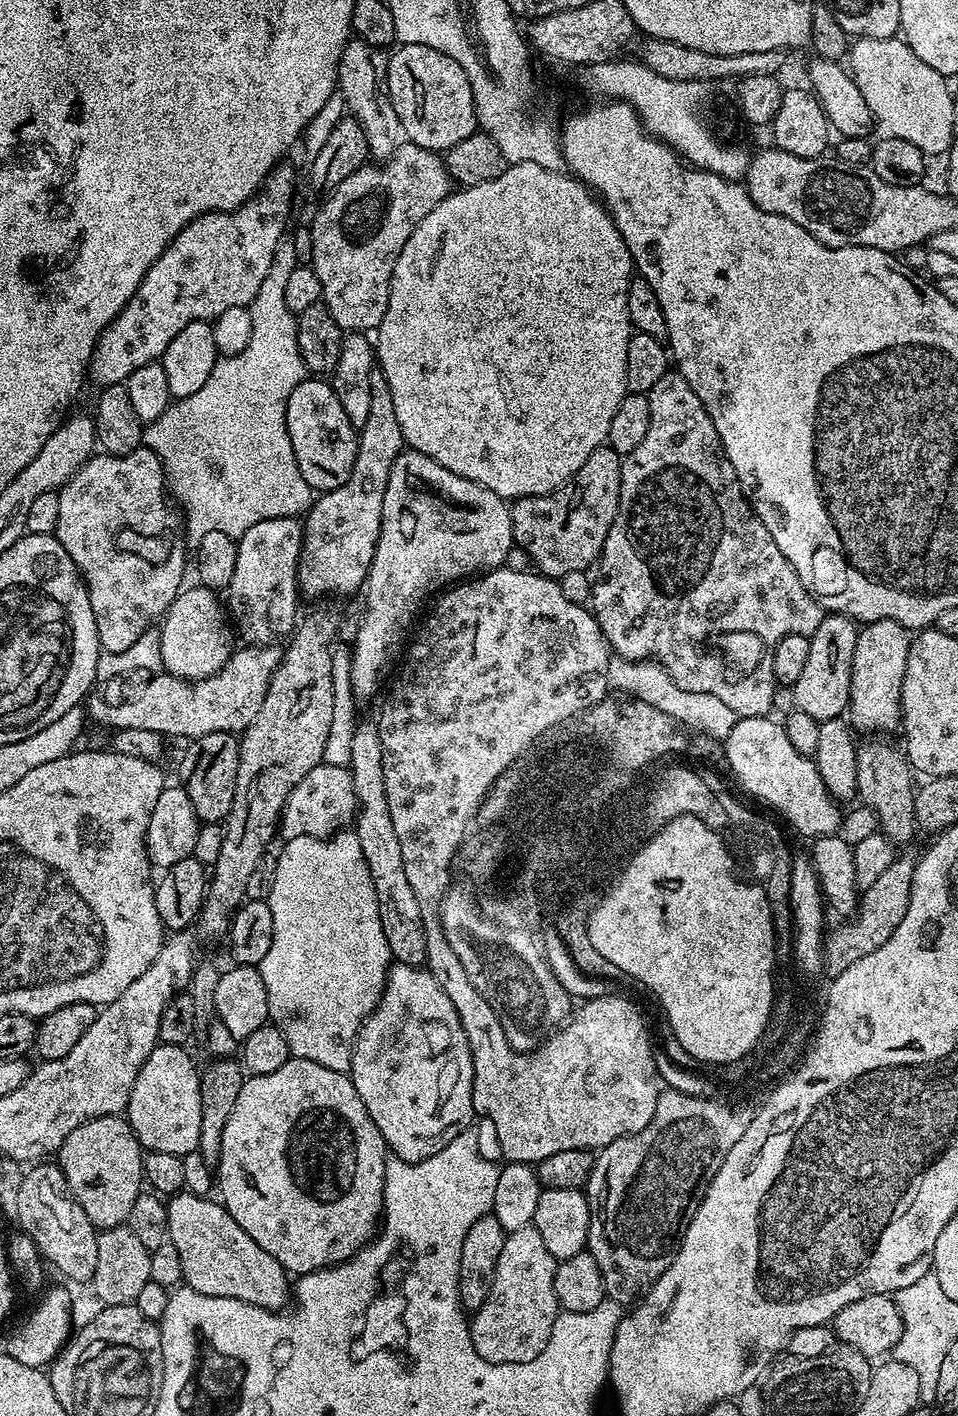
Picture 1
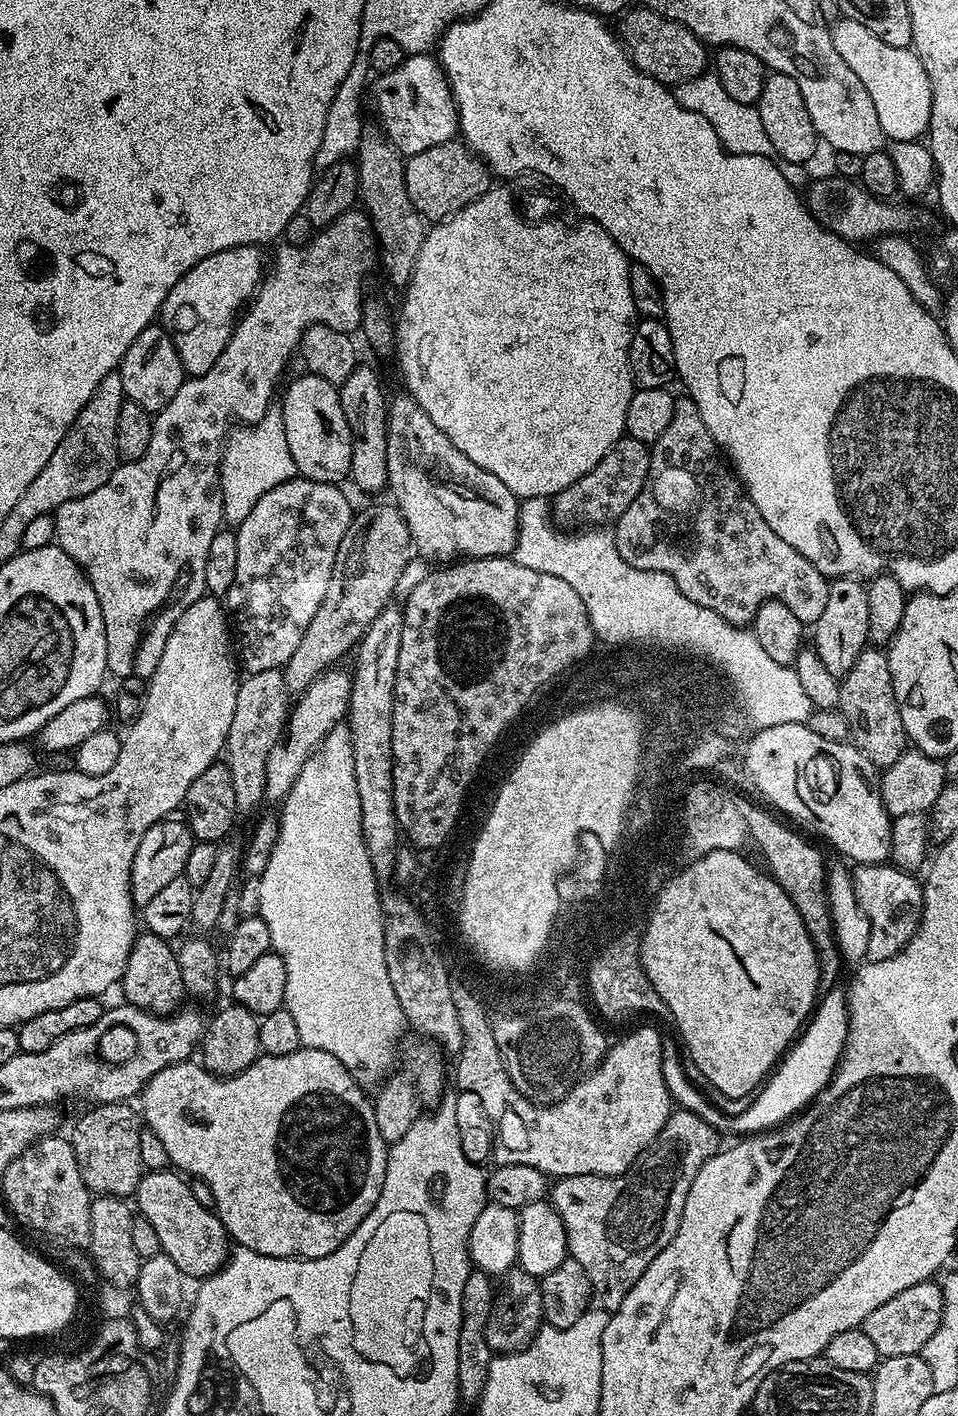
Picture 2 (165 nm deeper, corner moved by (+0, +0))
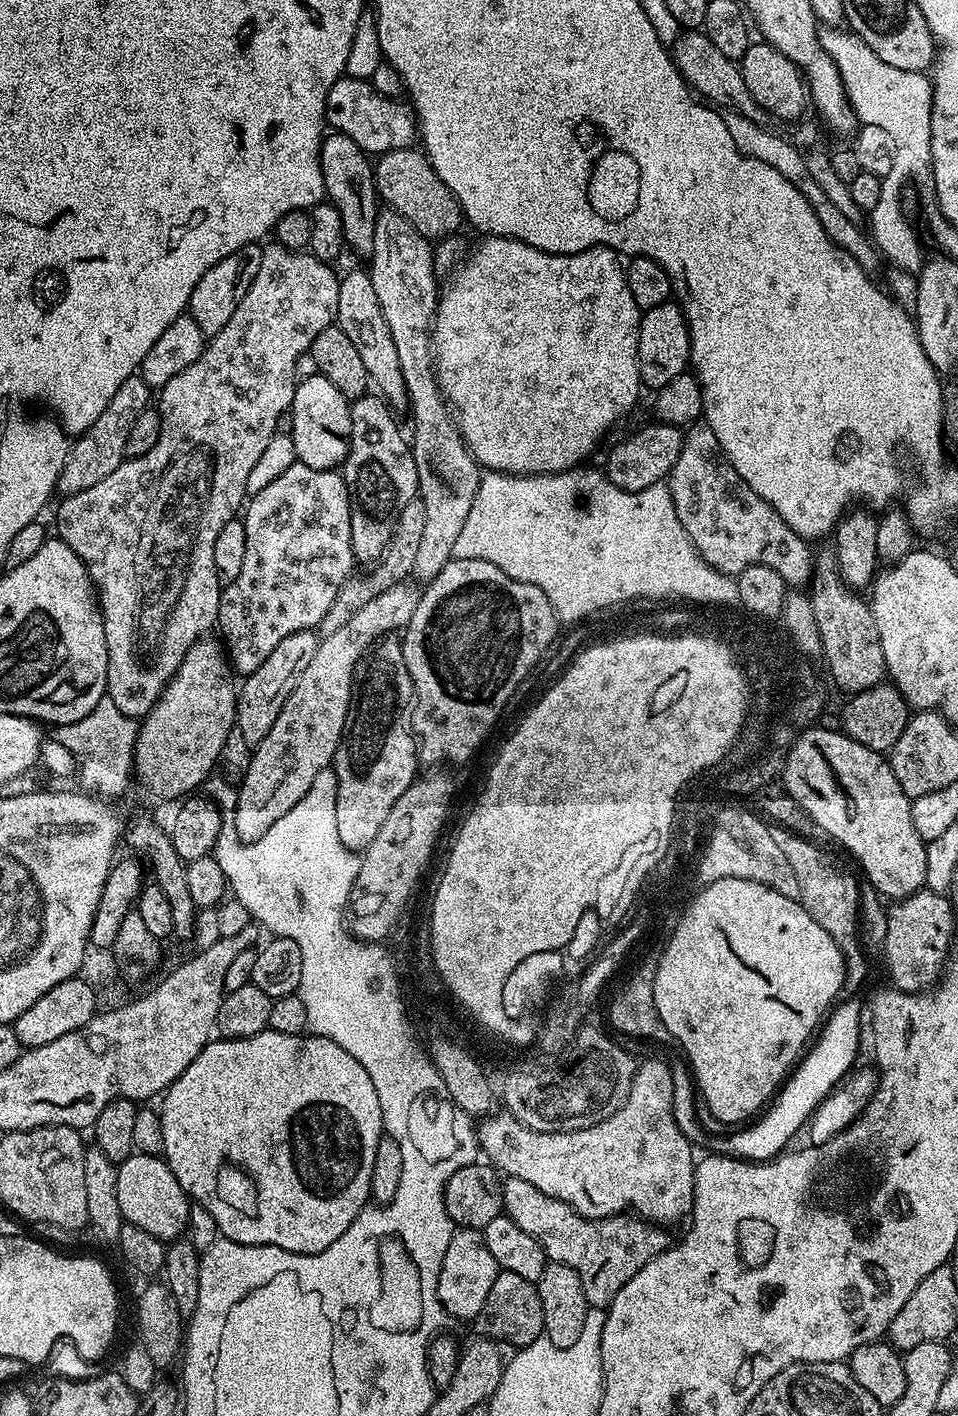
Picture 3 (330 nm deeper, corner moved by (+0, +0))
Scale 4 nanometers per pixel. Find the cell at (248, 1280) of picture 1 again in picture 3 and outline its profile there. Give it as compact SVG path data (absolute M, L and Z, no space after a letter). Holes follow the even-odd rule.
M133 1154L118 1165L118 1207L127 1223L154 1234L154 1238L171 1242L181 1239L188 1226L190 1198L178 1186L178 1178L160 1156Z

